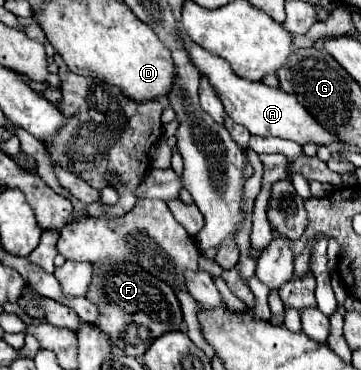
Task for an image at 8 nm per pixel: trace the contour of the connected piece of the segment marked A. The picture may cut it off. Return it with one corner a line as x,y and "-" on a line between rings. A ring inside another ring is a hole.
177,28
177,38
183,42
183,48
187,50
193,66
199,70
201,76
207,76
211,88
217,92
219,100
225,106
225,112
229,114
229,118
241,126
245,126
251,134
257,136
279,136
279,138
287,138
293,140
297,144
305,144
305,142
315,142
315,144
329,144
335,142
337,138
331,136
327,130
323,130
323,126
315,124
315,118
295,100
295,96
285,94
283,90
275,90
269,88
265,84
255,84
249,80
239,78
231,66
227,64
227,60
223,60
217,54
211,54
209,50
205,50
203,46
195,44
187,34
183,34
183,30

